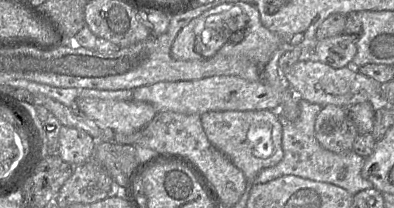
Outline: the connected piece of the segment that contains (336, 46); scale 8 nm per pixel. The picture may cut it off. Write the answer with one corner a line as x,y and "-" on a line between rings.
343,33
317,41
315,46
316,60
333,68
356,69
352,64
356,52
356,40

